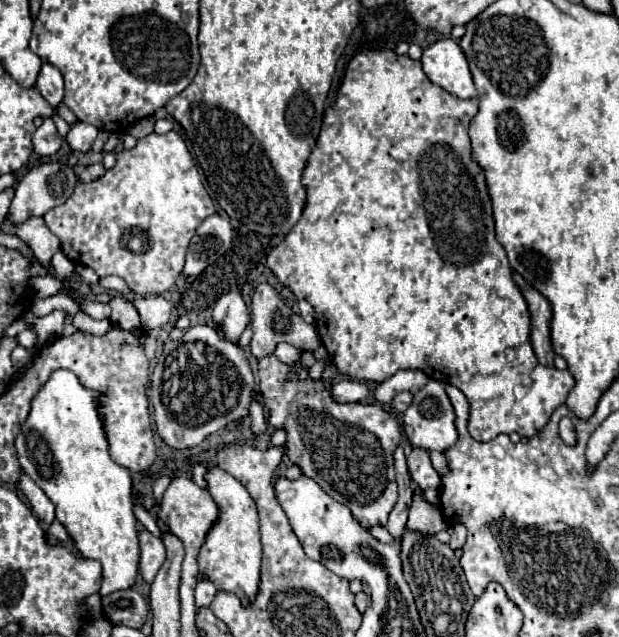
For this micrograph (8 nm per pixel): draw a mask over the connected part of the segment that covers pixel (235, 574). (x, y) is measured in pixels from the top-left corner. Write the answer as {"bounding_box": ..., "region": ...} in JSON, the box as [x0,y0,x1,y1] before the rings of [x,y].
{"bounding_box":[198,463,262,607],"region":[[[206,463],[208,473],[208,491],[216,505],[220,507],[220,517],[214,527],[206,535],[206,543],[200,547],[198,553],[198,567],[200,575],[210,579],[218,591],[234,593],[244,607],[248,607],[256,595],[260,585],[260,559],[262,559],[262,545],[260,545],[260,531],[258,531],[258,513],[256,503],[250,493],[236,481],[230,473],[222,471],[214,463]]]}

